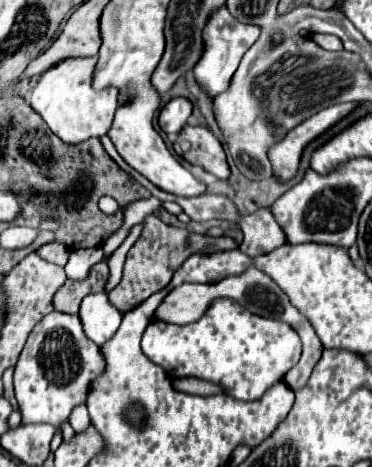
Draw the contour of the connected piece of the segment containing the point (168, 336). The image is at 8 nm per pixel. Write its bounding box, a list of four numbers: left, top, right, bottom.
[142,299,302,401]

